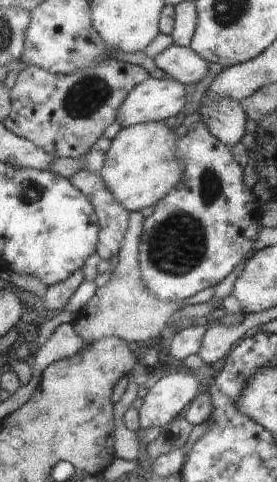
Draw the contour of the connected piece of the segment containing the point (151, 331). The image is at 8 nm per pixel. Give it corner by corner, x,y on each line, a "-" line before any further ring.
138,210
129,213
127,227
120,251
118,265
111,273
107,285
98,288
94,297
77,313
72,320
75,332
86,342
92,343
100,338
120,338
128,343
149,345
159,342
160,331
169,323
170,317
181,307
188,306
186,300
164,301
149,291
141,278
139,266
139,243
143,230
144,215

